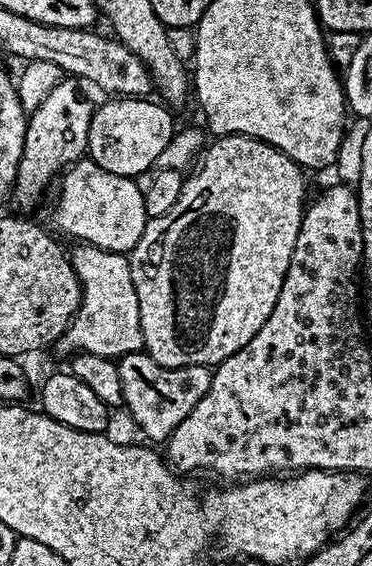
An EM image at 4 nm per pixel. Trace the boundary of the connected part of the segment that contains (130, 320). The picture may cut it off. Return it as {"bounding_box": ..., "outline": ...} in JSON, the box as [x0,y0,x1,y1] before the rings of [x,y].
{"bounding_box":[54,244,144,360],"outline":[[[81,244],[71,247],[72,267],[80,281],[80,307],[66,328],[66,332],[54,344],[54,350],[67,356],[92,353],[113,360],[119,360],[126,354],[135,354],[144,350],[142,320],[138,312],[138,292],[134,292],[134,280],[130,280],[130,264],[123,253],[115,250],[103,250],[97,246]]]}

